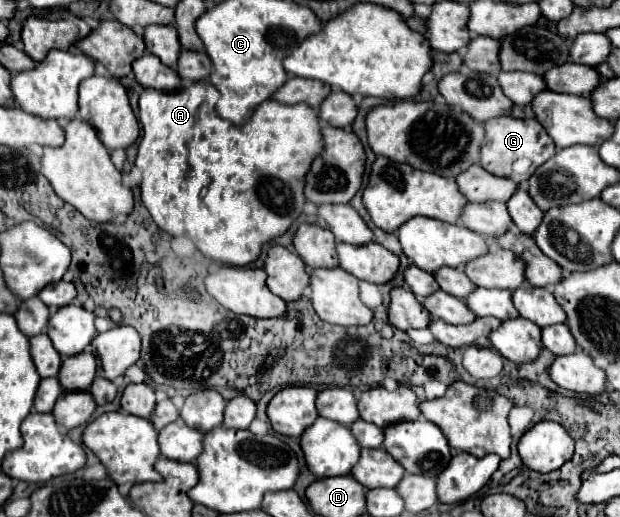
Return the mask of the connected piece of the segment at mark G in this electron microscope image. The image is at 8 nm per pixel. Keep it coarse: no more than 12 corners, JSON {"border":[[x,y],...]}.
{"border":[[537,119],[485,125],[481,167],[527,181],[557,147]]}

